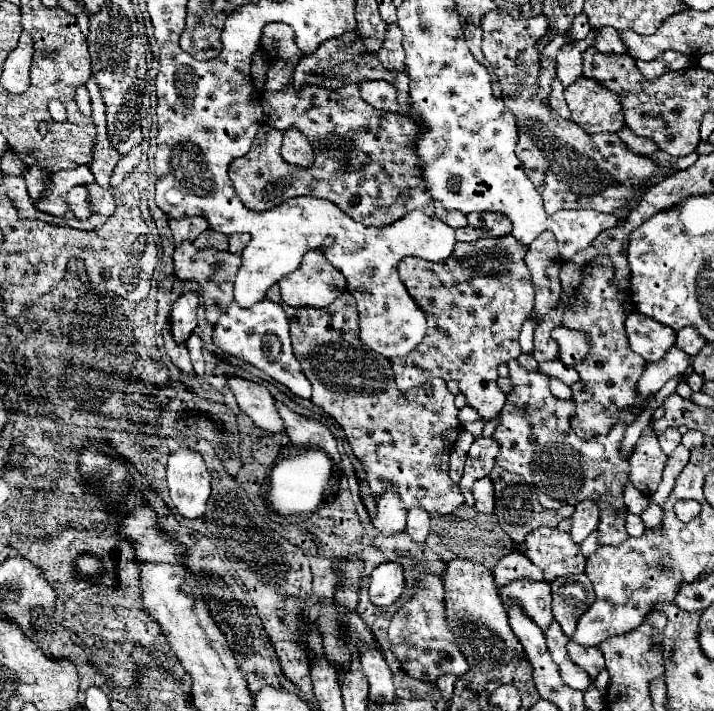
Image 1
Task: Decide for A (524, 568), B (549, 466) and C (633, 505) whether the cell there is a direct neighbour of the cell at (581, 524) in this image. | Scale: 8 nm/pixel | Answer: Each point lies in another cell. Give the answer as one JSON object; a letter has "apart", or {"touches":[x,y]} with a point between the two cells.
{"A":"apart","B":{"touches":[597,508]},"C":"apart"}

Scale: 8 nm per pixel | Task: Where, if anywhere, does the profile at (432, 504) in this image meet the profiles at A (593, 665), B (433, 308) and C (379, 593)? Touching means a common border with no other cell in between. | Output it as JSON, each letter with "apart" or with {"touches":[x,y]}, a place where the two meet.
{"A":"apart","B":{"touches":[414,386]},"C":"apart"}

